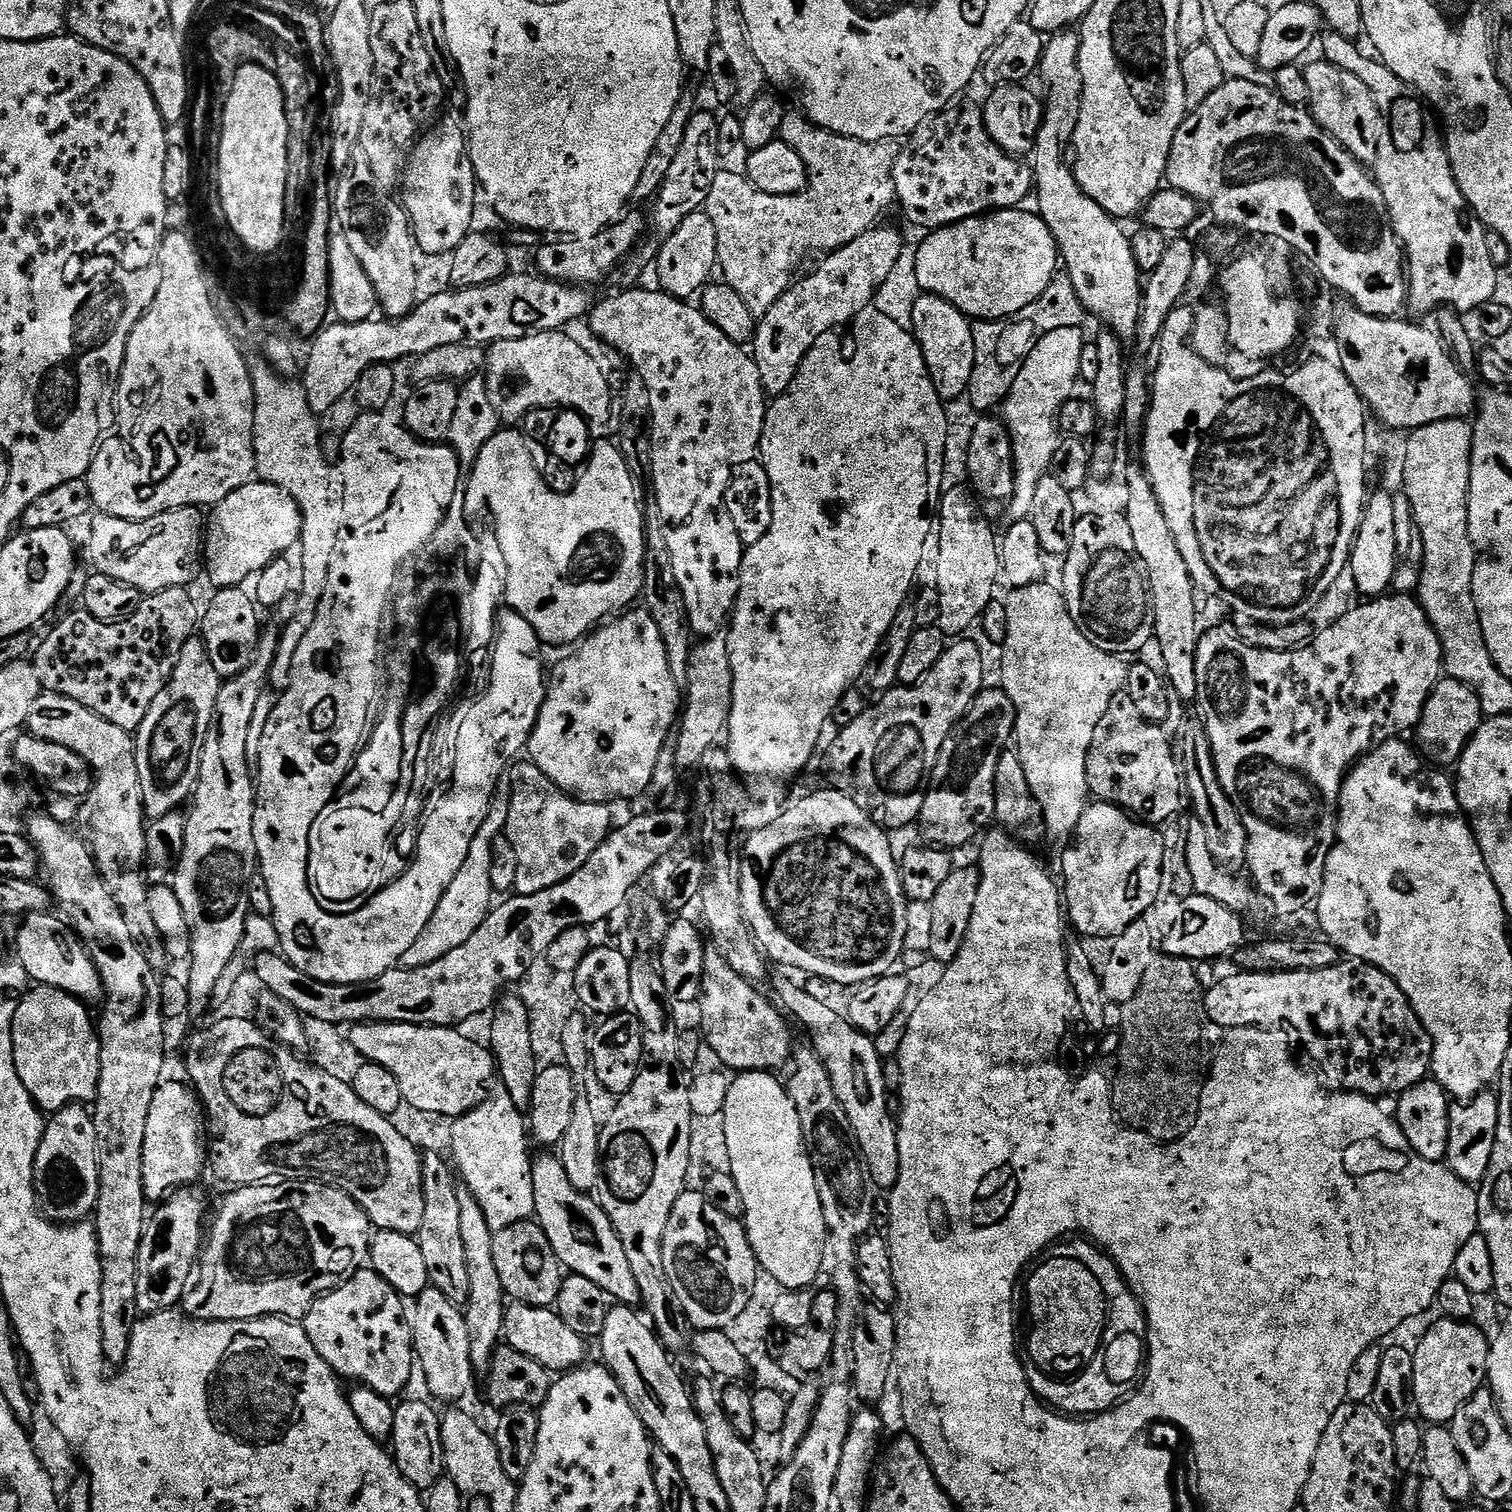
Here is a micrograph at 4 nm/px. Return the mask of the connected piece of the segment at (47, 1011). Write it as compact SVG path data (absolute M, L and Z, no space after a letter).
M36 986L31 989L19 1001L19 1008L16 1014L16 1020L13 1023L13 1042L14 1042L14 1060L18 1070L18 1077L26 1086L26 1090L32 1095L32 1100L35 1101L36 1107L45 1114L53 1112L60 1112L66 1106L71 1104L84 1104L85 1102L92 1102L96 1099L96 1087L100 1081L100 1033L97 1025L94 1023L94 1016L88 1013L89 1005L85 1001L78 1000L71 996L68 992L63 992L57 988L49 988L47 986Z

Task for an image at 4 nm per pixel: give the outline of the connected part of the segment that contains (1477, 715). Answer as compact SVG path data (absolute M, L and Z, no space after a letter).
M1442 678L1436 683L1424 710L1419 724L1414 729L1414 736L1420 739L1419 751L1425 760L1436 766L1444 764L1459 765L1472 736L1480 729L1486 717L1480 699L1469 684L1463 684L1451 678Z

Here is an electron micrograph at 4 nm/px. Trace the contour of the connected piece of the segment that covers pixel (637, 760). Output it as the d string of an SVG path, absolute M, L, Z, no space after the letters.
M636 606L627 614L619 618L612 618L603 626L595 629L587 638L579 641L578 649L573 656L568 656L560 664L560 669L556 672L556 681L551 681L547 689L544 706L540 711L540 718L536 723L536 729L532 732L532 739L528 741L527 751L532 752L531 763L537 764L561 790L569 796L575 796L577 800L589 802L613 802L612 800L632 800L635 796L640 796L648 787L653 787L656 780L656 767L660 761L660 756L666 751L664 744L668 740L668 735L673 735L678 724L678 717L682 712L682 690L674 682L674 674L670 666L670 658L666 654L666 642L662 638L662 630L658 630L658 622L643 607Z

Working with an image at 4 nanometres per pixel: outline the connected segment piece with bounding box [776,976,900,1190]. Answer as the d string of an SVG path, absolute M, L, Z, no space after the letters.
M788 976L777 978L776 992L780 995L779 1003L783 1011L793 1021L801 1020L804 1023L804 1028L812 1039L811 1047L826 1066L830 1074L830 1082L834 1086L834 1094L838 1094L838 1102L842 1102L842 1110L846 1110L846 1118L850 1118L850 1126L854 1126L854 1134L866 1158L870 1178L877 1189L891 1190L900 1178L898 1134L896 1133L898 1124L894 1119L894 1112L888 1109L890 1095L883 1078L885 1061L878 1054L875 1039L855 1028L843 1011L835 1012L831 1003L812 998L807 987L799 988Z

